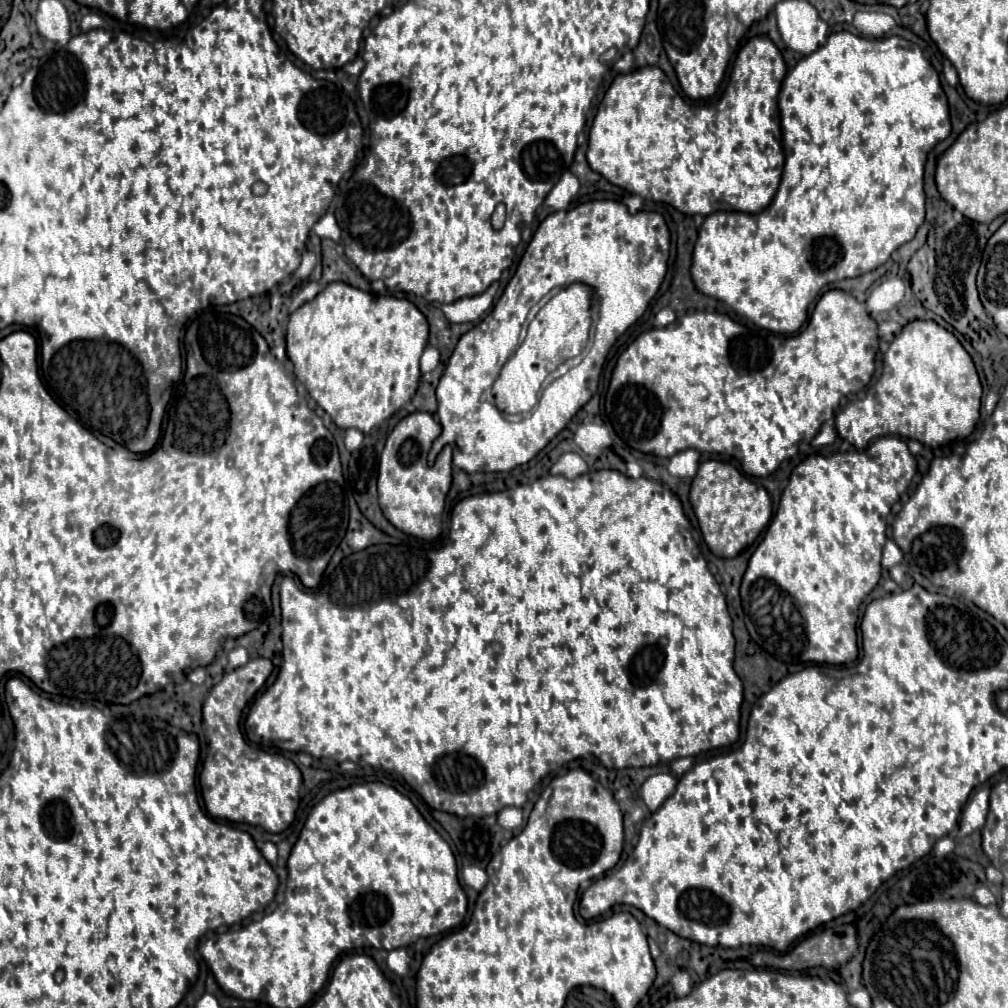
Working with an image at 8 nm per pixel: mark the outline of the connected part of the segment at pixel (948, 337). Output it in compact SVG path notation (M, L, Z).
M912 320L894 336L888 350L884 352L882 360L882 374L880 378L866 390L864 400L848 400L848 404L836 414L836 430L840 438L846 438L852 446L864 448L870 440L878 436L900 436L912 438L926 446L942 446L952 440L966 438L978 416L980 416L980 398L982 398L982 384L970 354L964 350L960 340L936 324L934 320Z

